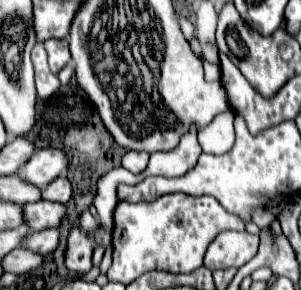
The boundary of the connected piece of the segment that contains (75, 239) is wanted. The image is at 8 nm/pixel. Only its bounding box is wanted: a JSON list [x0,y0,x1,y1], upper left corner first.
[66,228,112,274]

